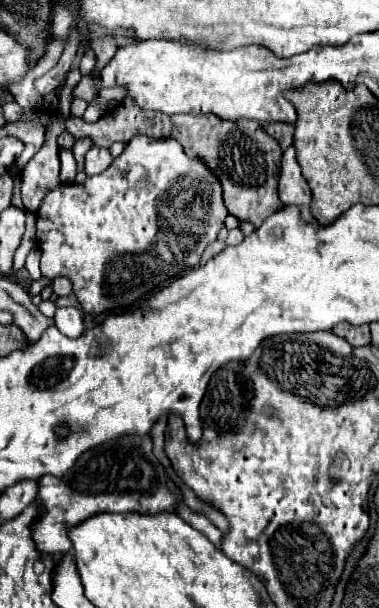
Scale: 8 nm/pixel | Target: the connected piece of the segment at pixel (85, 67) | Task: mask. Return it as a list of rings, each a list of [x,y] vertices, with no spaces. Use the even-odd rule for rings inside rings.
[[[88,49],[88,51],[84,53],[82,61],[80,61],[80,73],[82,73],[82,75],[92,73],[94,65],[96,65],[96,55],[94,55],[94,51],[92,51],[92,49]]]

